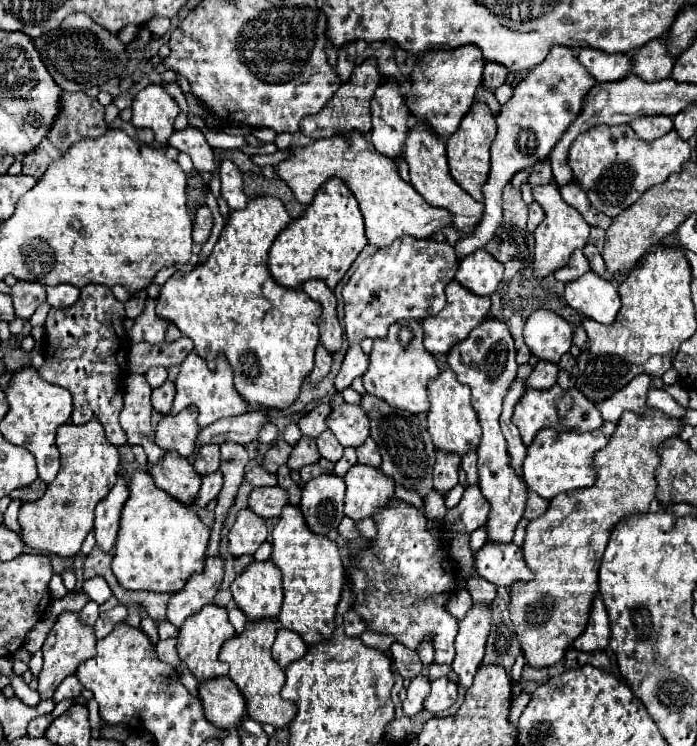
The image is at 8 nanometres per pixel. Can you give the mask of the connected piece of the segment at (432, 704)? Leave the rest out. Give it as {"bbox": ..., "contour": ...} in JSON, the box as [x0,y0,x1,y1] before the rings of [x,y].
{"bbox":[423,677,457,715],"contour":[[[447,677],[443,679],[435,679],[431,681],[431,691],[427,695],[427,699],[423,701],[423,709],[439,715],[443,711],[447,711],[457,699],[457,685],[453,681],[449,681]]]}

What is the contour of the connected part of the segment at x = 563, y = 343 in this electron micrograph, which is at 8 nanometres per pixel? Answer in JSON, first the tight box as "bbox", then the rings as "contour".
{"bbox":[523,309,573,363],"contour":[[[537,309],[529,315],[523,337],[533,357],[559,363],[559,359],[569,353],[569,347],[573,345],[573,325],[547,309]]]}

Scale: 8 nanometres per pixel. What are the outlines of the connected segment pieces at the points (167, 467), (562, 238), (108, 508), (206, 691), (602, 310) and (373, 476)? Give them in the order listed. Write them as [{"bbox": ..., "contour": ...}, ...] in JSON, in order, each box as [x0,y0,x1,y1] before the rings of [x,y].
[{"bbox":[149,451,201,505],"contour":[[[167,451],[159,463],[151,465],[149,475],[153,477],[155,485],[187,505],[197,495],[201,483],[199,473],[193,469],[193,465],[181,455],[175,455],[175,451]]]},{"bbox":[533,181,591,277],"contour":[[[555,181],[547,183],[547,185],[533,187],[533,199],[545,211],[543,223],[535,229],[535,275],[545,277],[545,275],[553,273],[555,269],[565,267],[575,249],[585,247],[585,243],[589,239],[591,225],[579,215],[579,211],[575,211],[571,205],[567,205],[563,201],[563,197],[559,193],[559,185]]]},{"bbox":[95,475,129,551],"contour":[[[119,475],[109,495],[101,499],[95,509],[95,539],[103,551],[111,551],[115,545],[115,537],[119,531],[119,521],[121,521],[121,509],[127,499],[129,499],[127,477]]]},{"bbox":[199,677,247,727],"contour":[[[217,677],[199,685],[199,699],[205,709],[205,717],[215,727],[237,727],[247,713],[247,703],[239,693],[239,687],[229,677]]]},{"bbox":[565,271,621,323],"contour":[[[587,271],[565,285],[565,301],[583,317],[599,323],[613,323],[621,307],[617,287],[611,281]]]},{"bbox":[345,463,395,521],"contour":[[[357,463],[345,475],[347,493],[345,493],[345,515],[353,521],[371,517],[371,513],[385,505],[387,499],[395,493],[395,483],[383,475],[377,467],[363,467]]]}]

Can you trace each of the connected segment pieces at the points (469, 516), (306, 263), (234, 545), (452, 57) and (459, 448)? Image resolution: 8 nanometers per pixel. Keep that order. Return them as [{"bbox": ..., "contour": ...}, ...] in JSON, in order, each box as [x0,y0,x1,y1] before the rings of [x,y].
[{"bbox":[445,485,489,533],"contour":[[[479,485],[465,487],[465,493],[457,507],[447,509],[445,515],[445,527],[451,531],[461,533],[473,533],[477,527],[483,527],[487,523],[489,507],[487,499],[483,499],[483,493],[479,491]]]},{"bbox":[269,177,367,289],"contour":[[[331,177],[317,191],[307,211],[275,237],[269,249],[269,271],[283,287],[297,289],[307,279],[323,279],[331,289],[335,289],[365,245],[367,239],[359,205],[349,187],[339,177]]]},{"bbox":[227,509,267,557],"contour":[[[243,509],[239,511],[233,527],[229,529],[227,549],[233,557],[253,555],[265,539],[267,539],[265,521],[251,509]]]},{"bbox":[407,47,485,139],"contour":[[[457,47],[451,51],[427,51],[411,73],[411,93],[407,93],[407,107],[413,117],[423,119],[435,129],[441,139],[447,139],[457,131],[459,121],[471,109],[475,91],[481,85],[481,73],[485,61],[479,55],[479,47]]]},{"bbox":[427,365,481,455],"contour":[[[445,365],[441,369],[441,373],[435,379],[431,379],[429,401],[431,401],[431,409],[429,409],[429,415],[427,415],[427,429],[433,437],[435,447],[441,449],[441,451],[459,453],[459,455],[465,455],[467,451],[477,449],[479,437],[481,437],[481,427],[479,427],[479,421],[477,421],[475,409],[471,407],[469,387],[455,379],[455,373],[451,371],[449,365]]]}]

